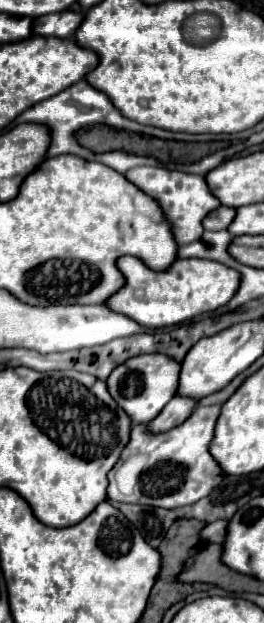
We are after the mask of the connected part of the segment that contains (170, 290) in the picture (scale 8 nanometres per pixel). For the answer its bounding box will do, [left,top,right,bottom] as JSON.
[104,256,240,328]

